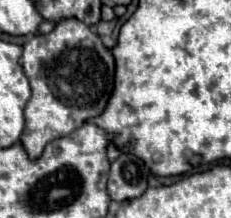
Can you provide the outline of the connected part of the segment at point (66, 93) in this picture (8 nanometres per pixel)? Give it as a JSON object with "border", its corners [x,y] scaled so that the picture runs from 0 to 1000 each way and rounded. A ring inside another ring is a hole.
{"border":[[[273,83],[238,110],[238,128],[212,156],[143,165],[100,211],[91,303],[108,294],[108,339],[134,385],[134,459],[108,486],[108,596],[91,624],[91,651],[134,725],[160,725],[195,661],[264,633],[281,615],[307,615],[325,587],[359,578],[385,541],[411,541],[446,514],[481,422],[489,422],[489,367],[498,367],[498,284],[472,220],[446,211],[420,147],[403,147],[359,101],[333,101],[333,83]]]}

